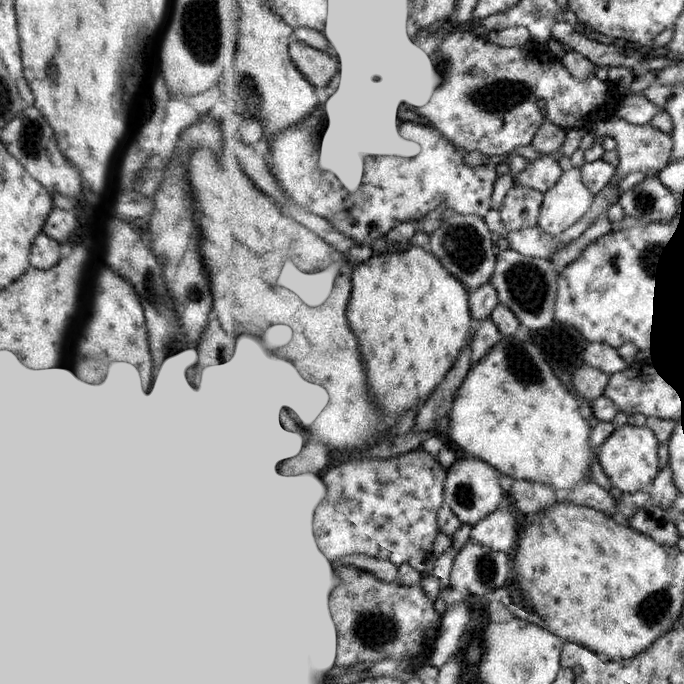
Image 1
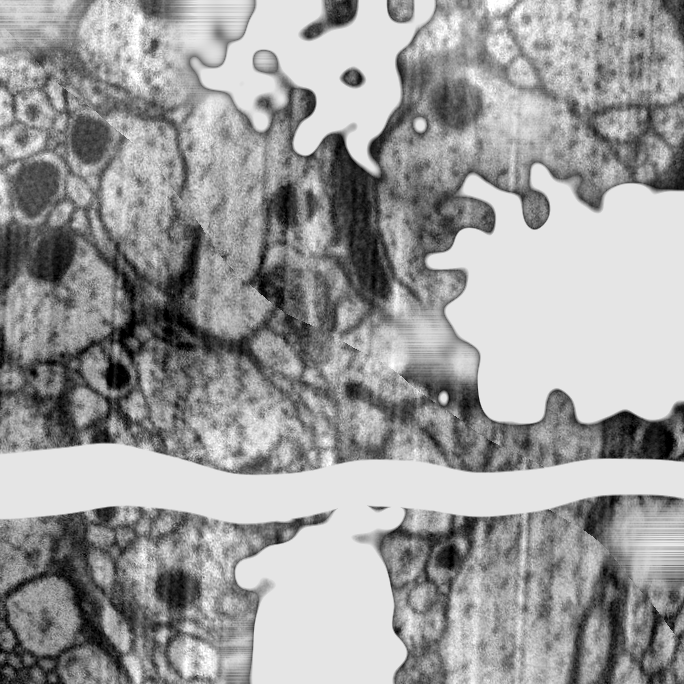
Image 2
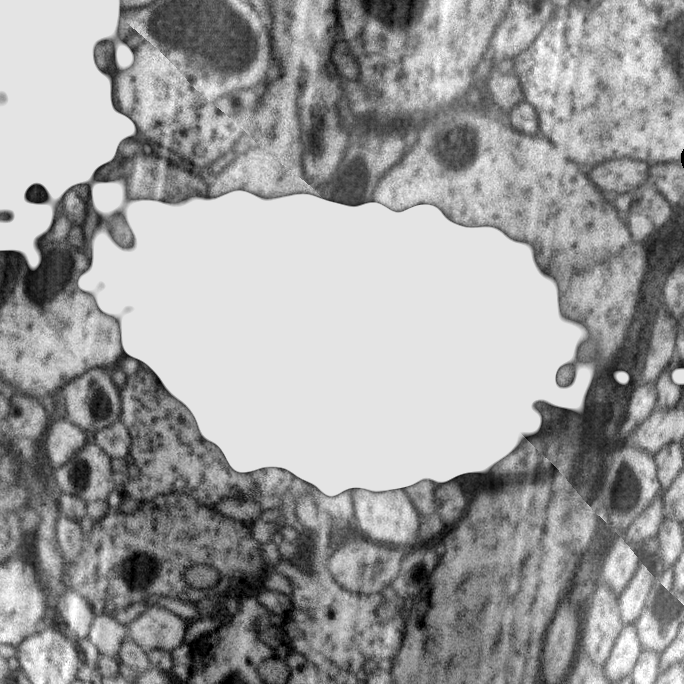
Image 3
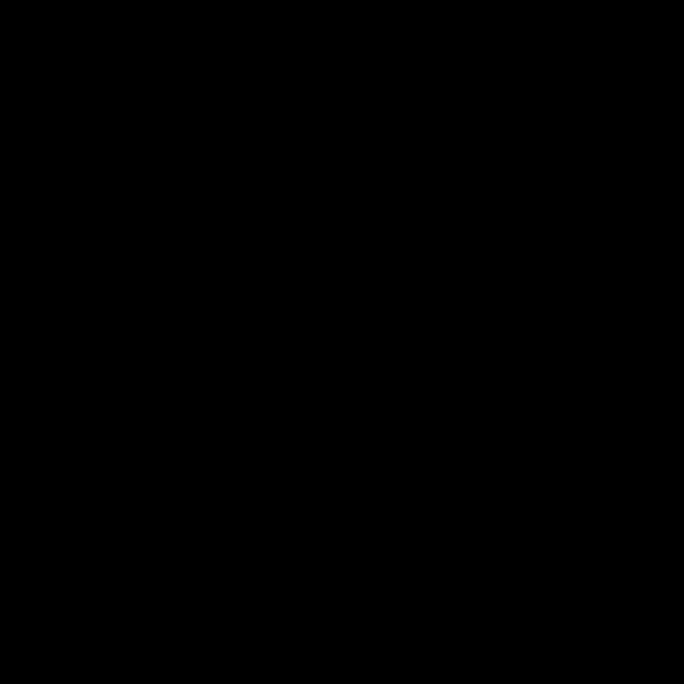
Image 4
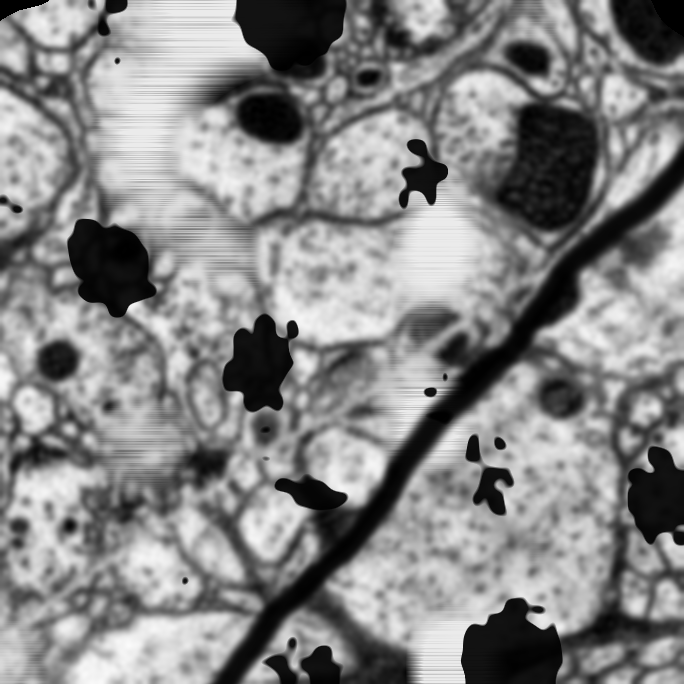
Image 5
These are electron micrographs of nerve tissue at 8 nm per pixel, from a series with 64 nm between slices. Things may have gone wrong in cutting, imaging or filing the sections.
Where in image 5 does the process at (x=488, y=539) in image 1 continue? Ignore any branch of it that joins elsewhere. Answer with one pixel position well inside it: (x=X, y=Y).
(x=127, y=215)

